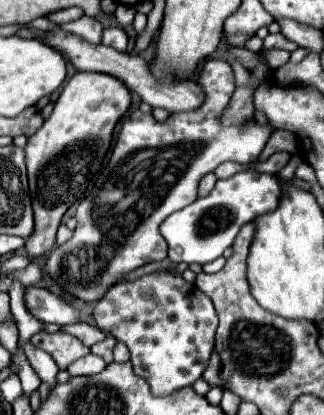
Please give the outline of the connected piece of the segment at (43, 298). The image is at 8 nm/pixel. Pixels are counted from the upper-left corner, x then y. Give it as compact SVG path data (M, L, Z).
M25 288L25 306L41 322L55 322L59 326L75 324L79 312L61 300L59 296L47 292L45 288Z

